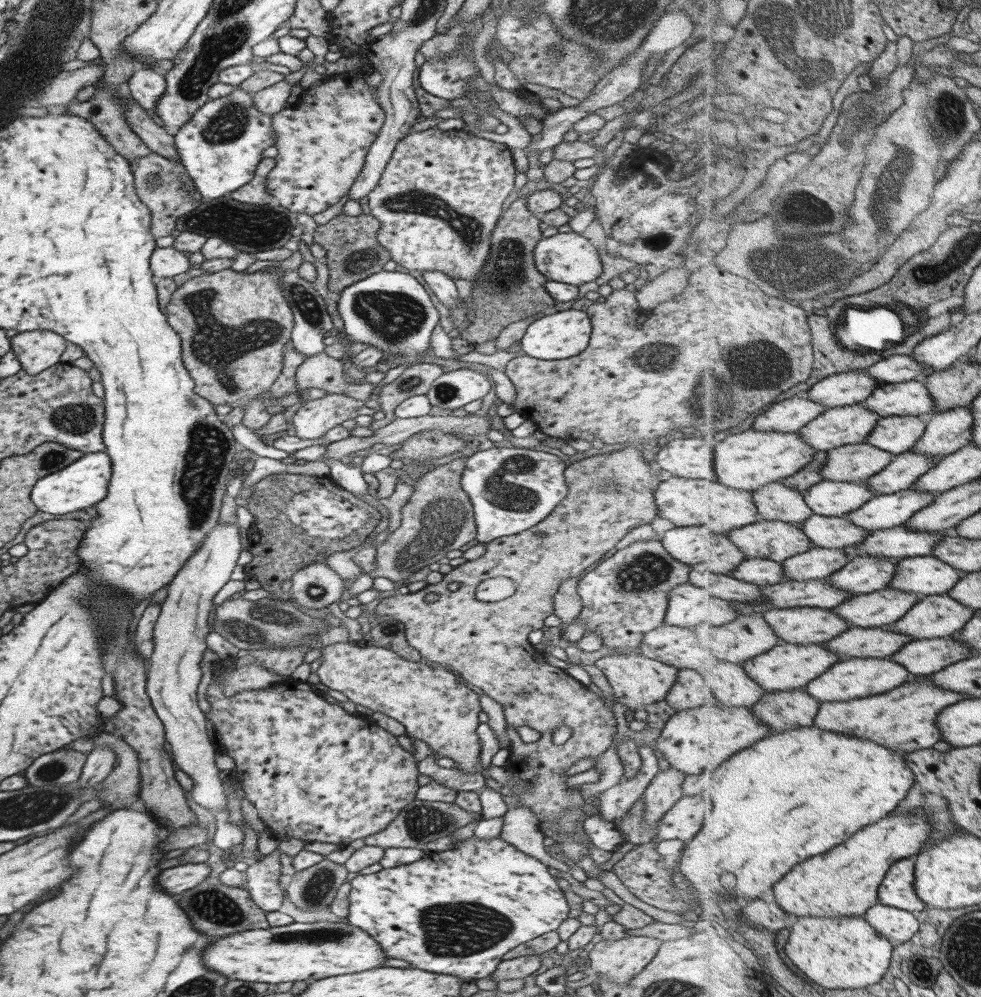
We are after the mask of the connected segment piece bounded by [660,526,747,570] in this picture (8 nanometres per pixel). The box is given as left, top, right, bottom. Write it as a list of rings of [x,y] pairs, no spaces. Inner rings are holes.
[[[675,527],[663,533],[660,539],[662,547],[671,558],[682,564],[697,564],[705,558],[717,556],[717,544],[725,540],[725,554],[731,552],[731,570],[735,570],[747,556],[729,540],[727,534],[715,534],[713,528],[706,530],[702,527]]]

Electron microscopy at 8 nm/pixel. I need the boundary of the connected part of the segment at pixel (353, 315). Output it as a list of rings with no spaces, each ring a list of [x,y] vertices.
[[[381,270],[345,287],[336,297],[347,339],[377,347],[387,356],[433,355],[429,334],[437,326],[439,314],[425,288],[410,273]]]

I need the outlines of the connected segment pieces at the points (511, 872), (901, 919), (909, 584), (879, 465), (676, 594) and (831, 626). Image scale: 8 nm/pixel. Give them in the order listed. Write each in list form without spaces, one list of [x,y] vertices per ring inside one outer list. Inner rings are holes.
[[[475,836],[463,839],[462,842],[457,842],[451,846],[451,849],[440,852],[425,853],[419,860],[409,864],[396,865],[392,868],[382,868],[378,872],[357,875],[351,879],[349,894],[347,897],[348,907],[346,922],[355,928],[361,928],[367,936],[371,936],[376,944],[381,948],[381,954],[387,958],[397,958],[397,960],[405,960],[411,967],[423,969],[425,972],[433,972],[444,975],[453,975],[461,977],[464,981],[477,980],[490,976],[499,962],[501,956],[505,952],[509,952],[511,948],[527,942],[546,932],[555,931],[561,921],[567,919],[570,908],[564,897],[564,891],[559,889],[555,877],[547,871],[548,866],[535,859],[535,857],[527,856],[525,853],[511,847],[511,844],[497,838],[487,838],[480,840]],[[445,926],[451,926],[451,934],[447,930],[443,930]]]
[[[881,902],[869,908],[865,919],[879,931],[879,934],[890,938],[894,944],[909,941],[921,928],[920,921],[914,912],[885,905]]]
[[[933,555],[913,556],[901,559],[897,564],[897,574],[889,588],[919,594],[919,600],[948,594],[964,575]]]
[[[871,443],[846,444],[828,452],[821,474],[833,481],[868,481],[890,465],[894,457]]]
[[[685,582],[673,586],[668,591],[667,608],[662,623],[679,628],[694,627],[703,633],[708,633],[711,629],[734,622],[737,618],[737,610],[733,608],[733,602],[716,597],[714,590],[711,590],[707,596],[701,588]]]
[[[781,608],[765,614],[779,638],[793,644],[827,642],[849,630],[849,622],[825,608]]]

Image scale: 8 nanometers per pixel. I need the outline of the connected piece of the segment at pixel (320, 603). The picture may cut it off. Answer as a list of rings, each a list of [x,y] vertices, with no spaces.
[[[321,562],[299,568],[290,581],[291,598],[310,612],[317,611],[318,615],[323,615],[327,605],[341,601],[342,580]]]

